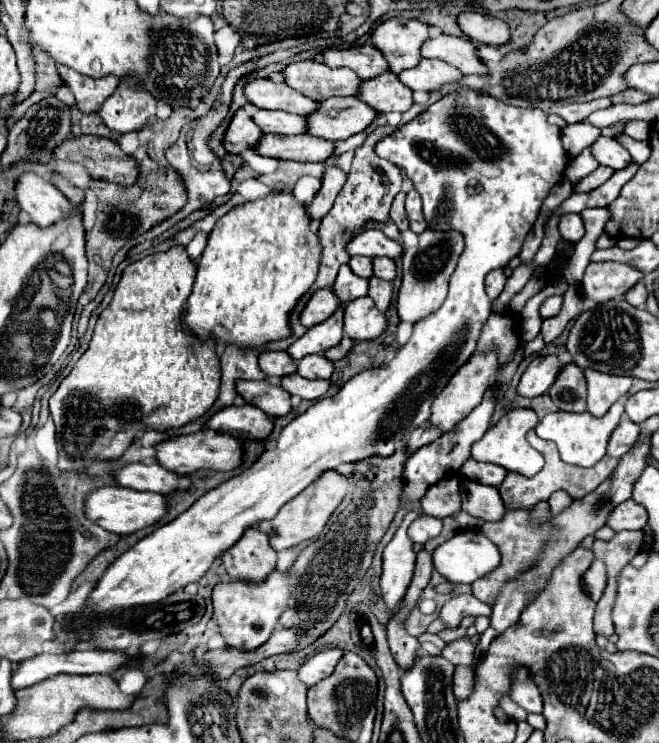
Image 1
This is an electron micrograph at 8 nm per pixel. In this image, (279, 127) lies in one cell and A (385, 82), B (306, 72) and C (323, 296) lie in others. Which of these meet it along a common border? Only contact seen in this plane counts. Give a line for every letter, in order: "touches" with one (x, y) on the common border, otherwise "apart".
A: apart
B: apart
C: apart

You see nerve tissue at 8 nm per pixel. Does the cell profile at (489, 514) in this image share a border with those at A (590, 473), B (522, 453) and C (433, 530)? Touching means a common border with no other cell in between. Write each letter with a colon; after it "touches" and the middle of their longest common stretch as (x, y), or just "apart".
A: touches (501, 499)
B: apart
C: apart

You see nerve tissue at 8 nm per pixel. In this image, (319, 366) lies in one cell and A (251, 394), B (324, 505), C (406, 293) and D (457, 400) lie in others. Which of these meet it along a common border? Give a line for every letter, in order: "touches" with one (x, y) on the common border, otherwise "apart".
A: apart
B: apart
C: apart
D: apart

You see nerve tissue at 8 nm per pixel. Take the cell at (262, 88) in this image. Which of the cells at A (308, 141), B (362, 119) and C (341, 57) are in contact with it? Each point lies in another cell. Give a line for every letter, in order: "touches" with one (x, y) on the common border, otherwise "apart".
A: apart
B: touches (315, 112)
C: apart

